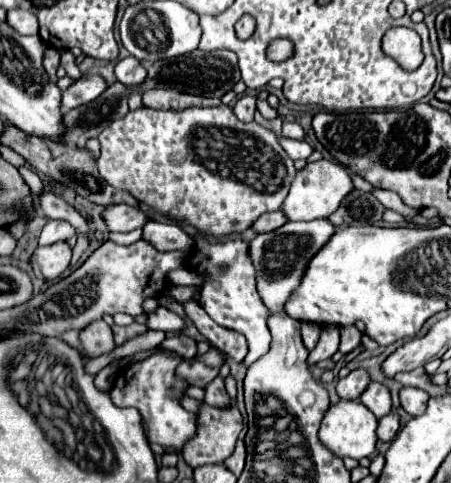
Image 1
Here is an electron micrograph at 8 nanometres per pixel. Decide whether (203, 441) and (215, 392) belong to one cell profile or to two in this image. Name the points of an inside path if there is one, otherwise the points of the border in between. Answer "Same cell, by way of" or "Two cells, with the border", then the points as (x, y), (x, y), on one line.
Two cells, with the border (203, 403), (206, 403), (208, 406), (213, 406), (214, 408), (221, 409), (229, 408), (230, 406), (235, 405)

